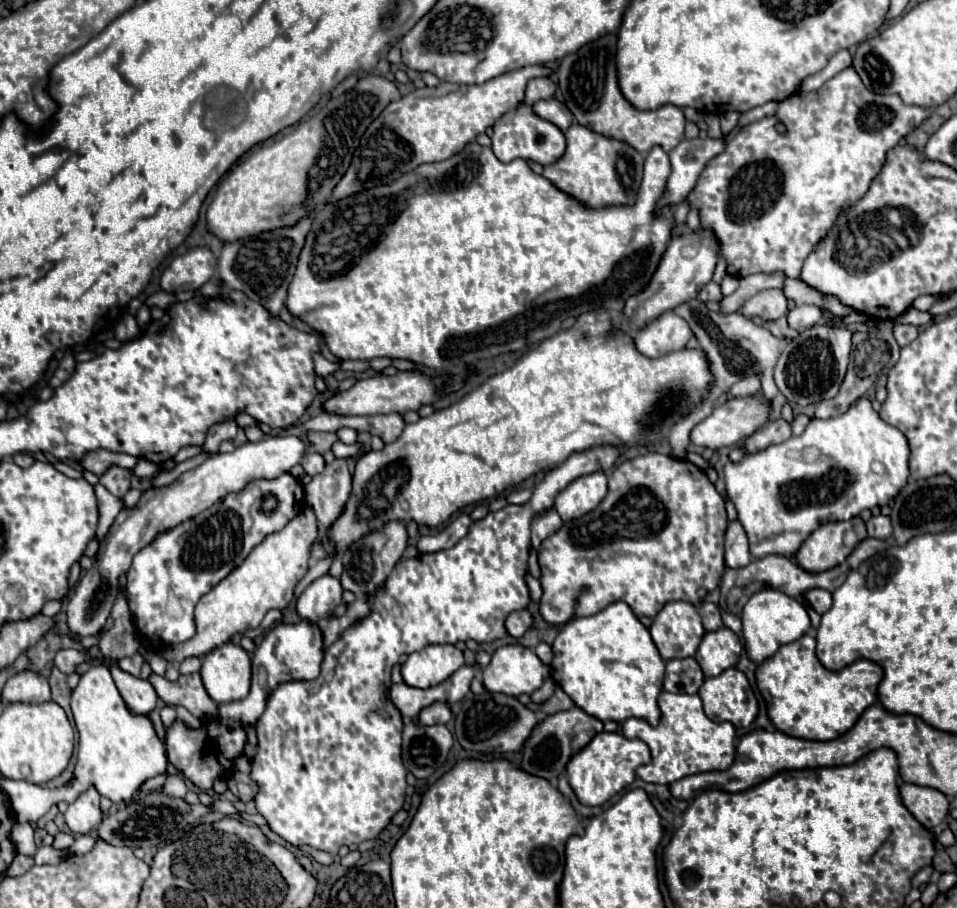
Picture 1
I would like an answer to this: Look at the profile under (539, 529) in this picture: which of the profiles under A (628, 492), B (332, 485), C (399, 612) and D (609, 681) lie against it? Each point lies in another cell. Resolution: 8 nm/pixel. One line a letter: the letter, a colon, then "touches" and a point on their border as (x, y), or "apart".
A: touches (549, 536)
B: apart
C: touches (532, 521)
D: apart

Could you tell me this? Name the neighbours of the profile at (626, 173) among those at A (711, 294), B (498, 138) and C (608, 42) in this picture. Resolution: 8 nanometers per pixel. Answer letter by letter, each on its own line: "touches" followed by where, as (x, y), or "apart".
A: apart
B: touches (562, 153)
C: touches (610, 137)

